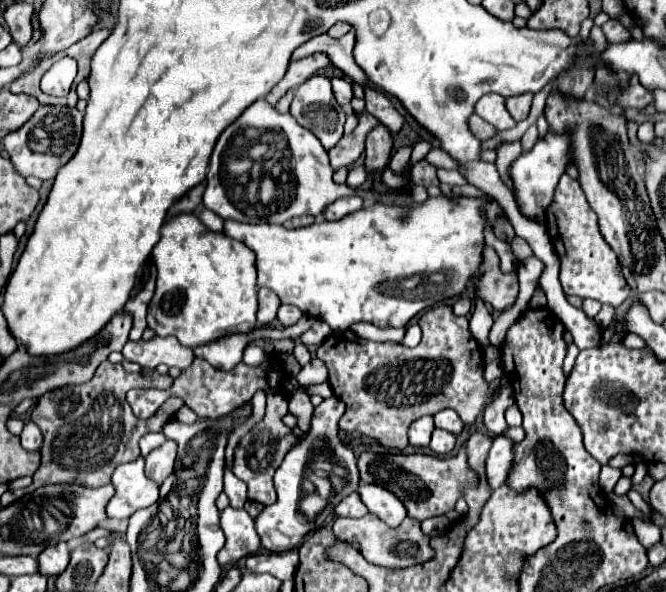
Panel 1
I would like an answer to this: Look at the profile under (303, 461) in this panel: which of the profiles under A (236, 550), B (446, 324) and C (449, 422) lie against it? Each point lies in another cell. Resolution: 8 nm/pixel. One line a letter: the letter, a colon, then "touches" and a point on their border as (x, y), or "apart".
A: touches (258, 532)
B: touches (344, 411)
C: apart

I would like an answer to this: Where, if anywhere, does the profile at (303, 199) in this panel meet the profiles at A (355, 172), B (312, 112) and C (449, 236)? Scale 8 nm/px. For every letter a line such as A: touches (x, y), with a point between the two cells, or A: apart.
A: touches (351, 187)
B: touches (308, 130)
C: touches (252, 223)

